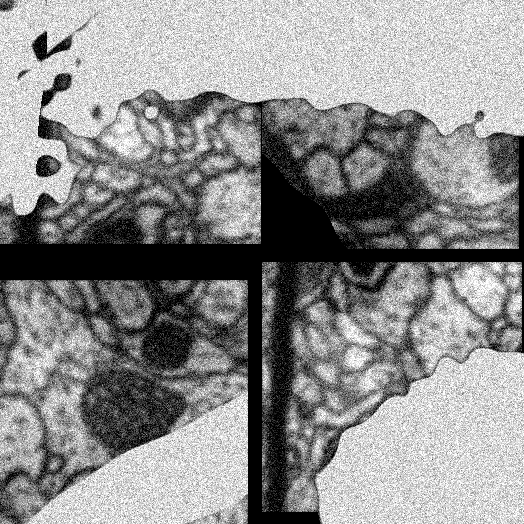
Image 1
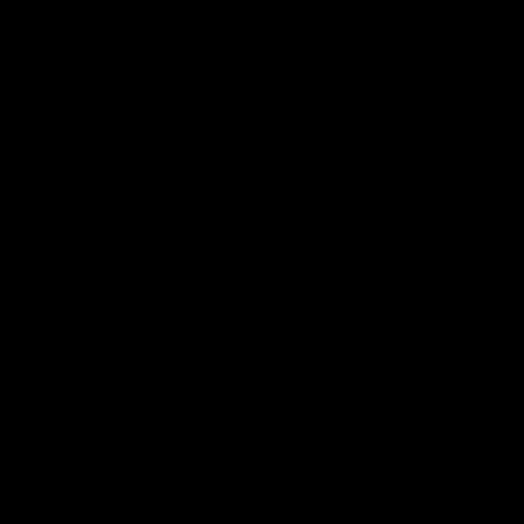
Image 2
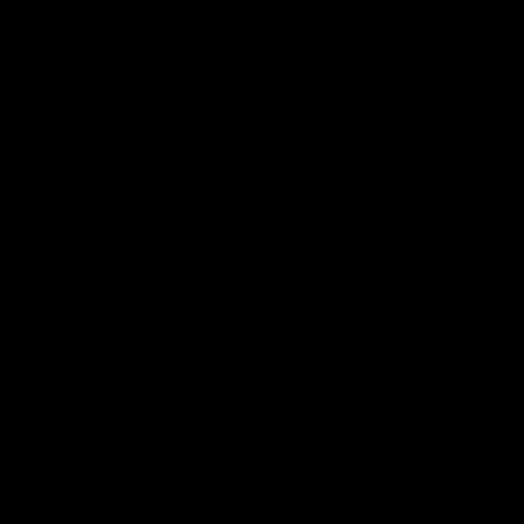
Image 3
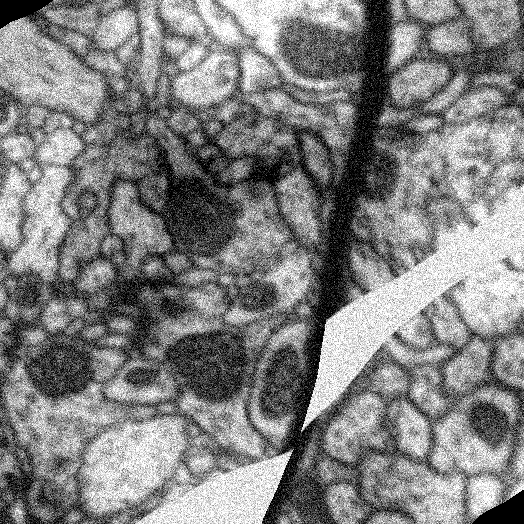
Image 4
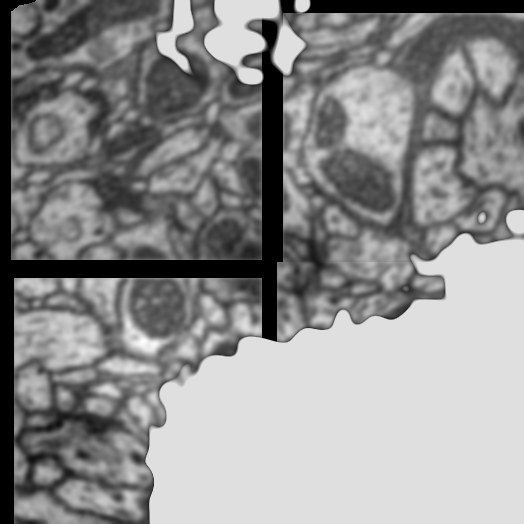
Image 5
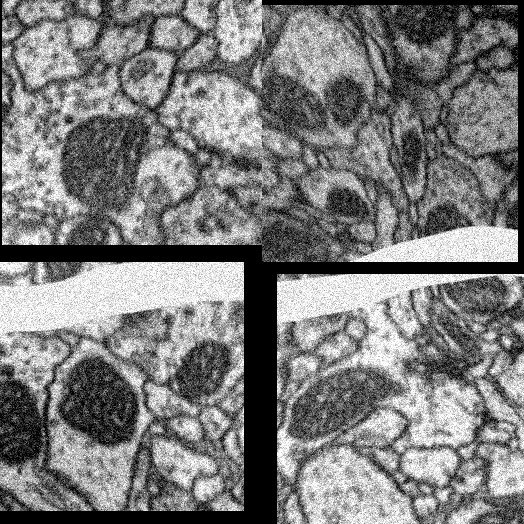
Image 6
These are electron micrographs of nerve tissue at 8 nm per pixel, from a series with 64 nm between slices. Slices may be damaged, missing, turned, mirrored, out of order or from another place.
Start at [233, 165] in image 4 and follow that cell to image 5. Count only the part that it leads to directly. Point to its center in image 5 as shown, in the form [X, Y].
[214, 312]

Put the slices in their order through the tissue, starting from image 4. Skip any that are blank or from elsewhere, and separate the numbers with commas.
4, 1, 5, 6

